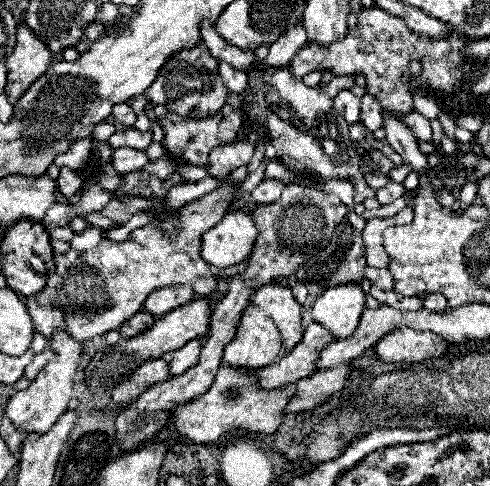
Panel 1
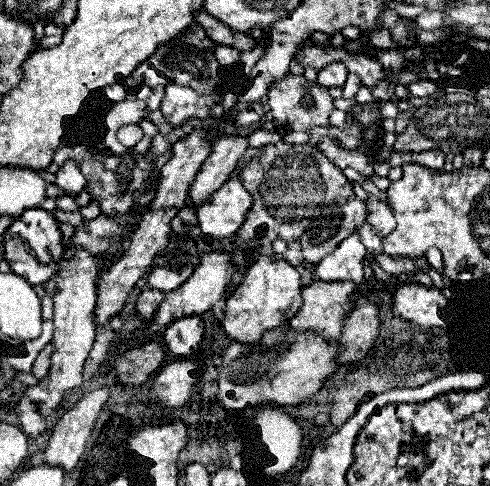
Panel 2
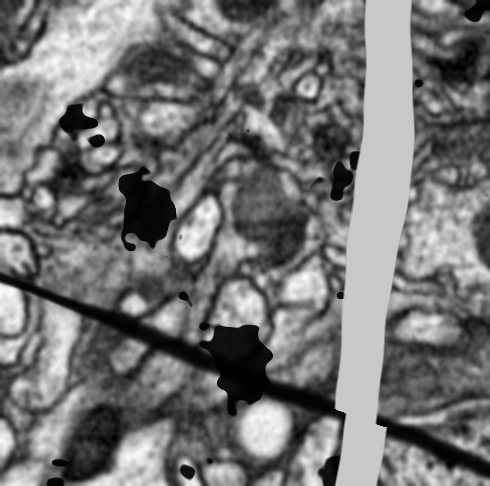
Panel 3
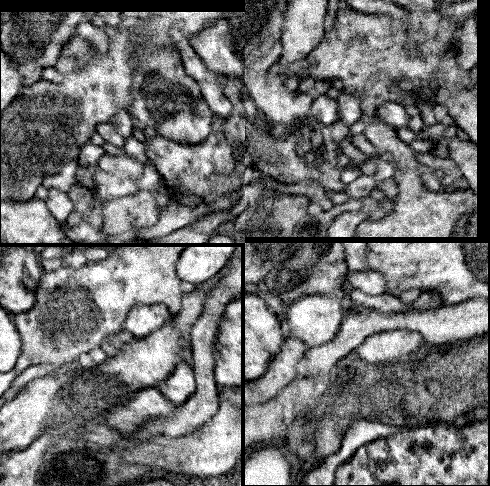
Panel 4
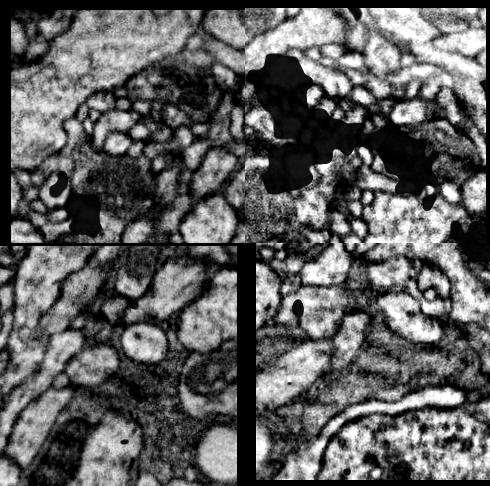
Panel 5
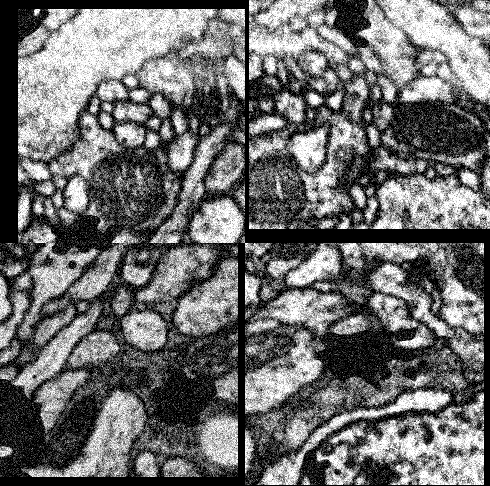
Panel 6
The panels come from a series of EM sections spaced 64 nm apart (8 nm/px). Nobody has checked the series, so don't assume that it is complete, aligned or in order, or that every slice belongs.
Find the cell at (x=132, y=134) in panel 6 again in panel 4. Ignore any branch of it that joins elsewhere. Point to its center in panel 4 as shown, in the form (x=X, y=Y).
(x=109, y=186)

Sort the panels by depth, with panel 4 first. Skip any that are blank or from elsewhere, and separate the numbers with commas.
4, 1, 3, 2, 5, 6

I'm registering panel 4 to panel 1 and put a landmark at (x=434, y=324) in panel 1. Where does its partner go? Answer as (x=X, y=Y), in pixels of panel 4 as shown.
(x=423, y=325)

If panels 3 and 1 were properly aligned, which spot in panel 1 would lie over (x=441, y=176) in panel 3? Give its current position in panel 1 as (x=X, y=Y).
(x=435, y=202)

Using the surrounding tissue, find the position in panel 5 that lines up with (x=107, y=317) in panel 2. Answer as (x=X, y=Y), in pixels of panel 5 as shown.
(x=65, y=320)

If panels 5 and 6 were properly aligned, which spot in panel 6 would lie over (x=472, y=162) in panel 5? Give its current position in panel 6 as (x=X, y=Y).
(x=476, y=140)

